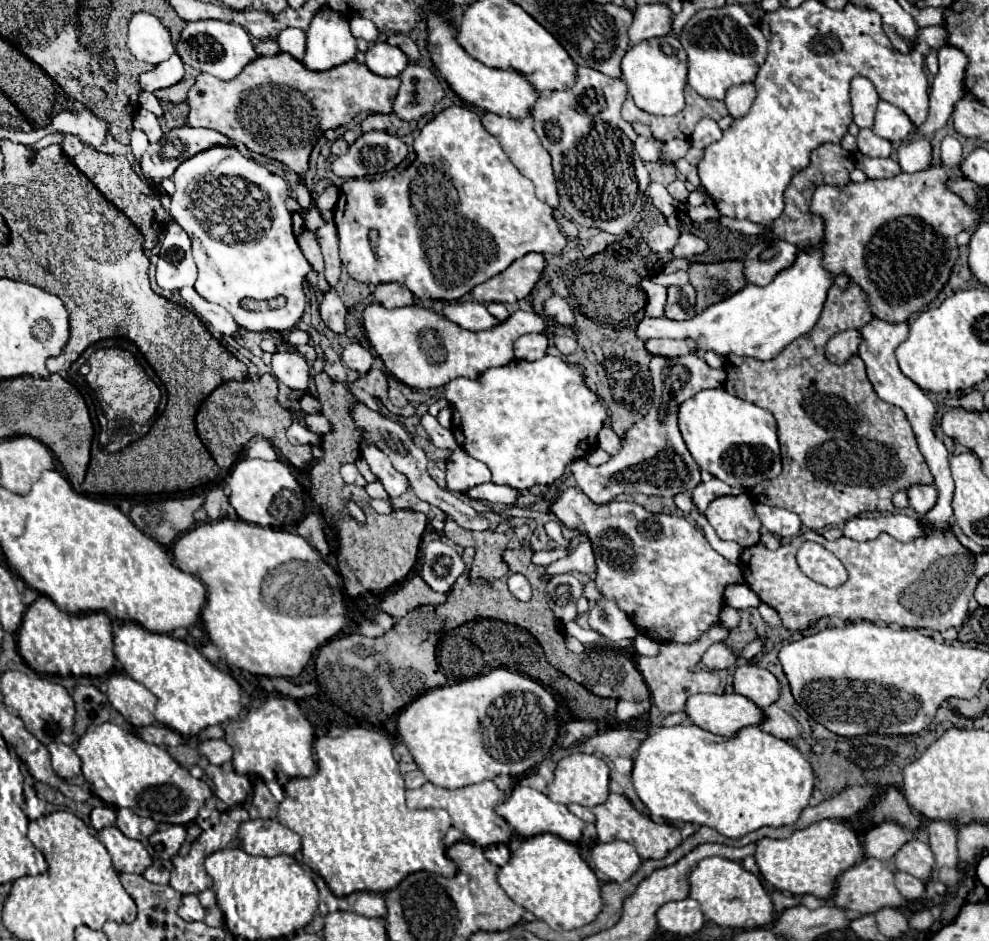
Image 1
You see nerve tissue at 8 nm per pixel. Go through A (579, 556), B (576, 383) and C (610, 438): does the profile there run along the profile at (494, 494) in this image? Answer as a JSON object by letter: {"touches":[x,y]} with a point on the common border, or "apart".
{"A":"apart","B":{"touches":[506,484]},"C":"apart"}

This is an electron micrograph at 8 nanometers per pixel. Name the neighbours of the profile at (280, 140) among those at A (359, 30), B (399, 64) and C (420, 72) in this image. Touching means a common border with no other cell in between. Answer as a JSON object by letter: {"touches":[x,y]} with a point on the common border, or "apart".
{"A":"apart","B":{"touches":[377,73]},"C":{"touches":[397,94]}}

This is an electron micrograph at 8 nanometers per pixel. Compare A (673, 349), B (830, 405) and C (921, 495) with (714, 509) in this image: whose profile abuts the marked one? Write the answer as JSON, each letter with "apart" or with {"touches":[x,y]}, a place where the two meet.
{"A":"apart","B":{"touches":[751,497]},"C":"apart"}

